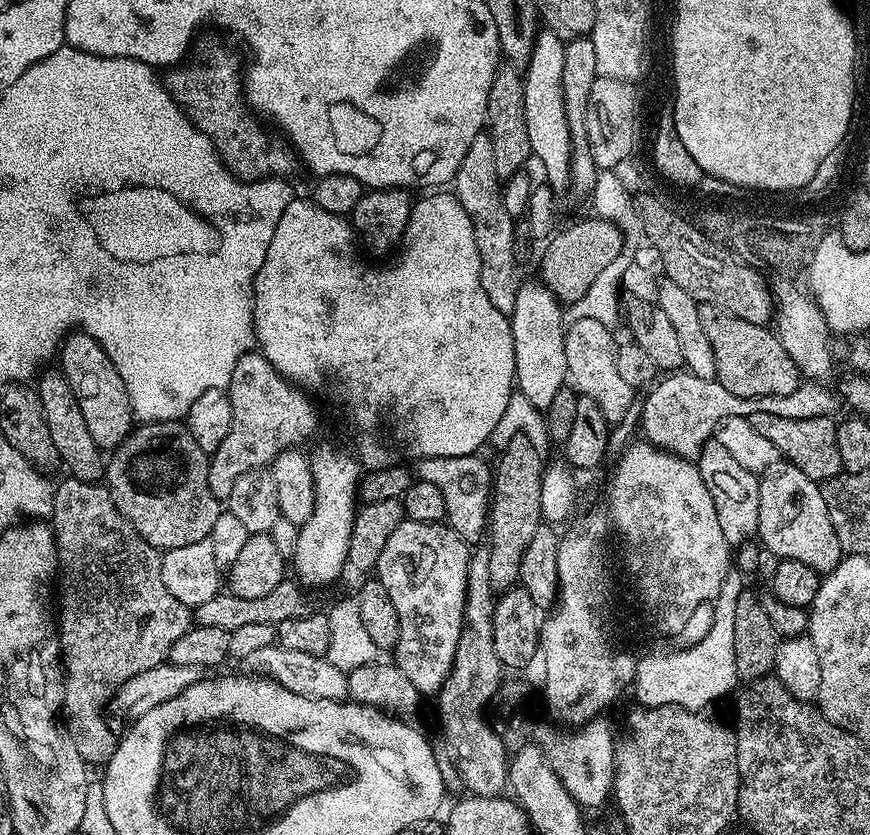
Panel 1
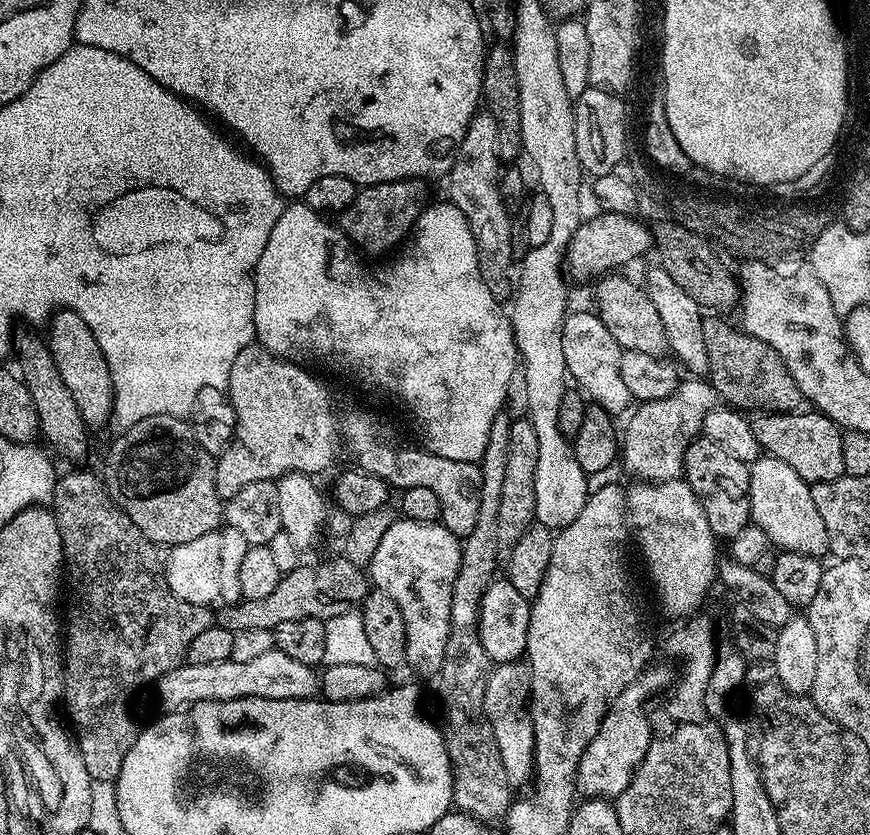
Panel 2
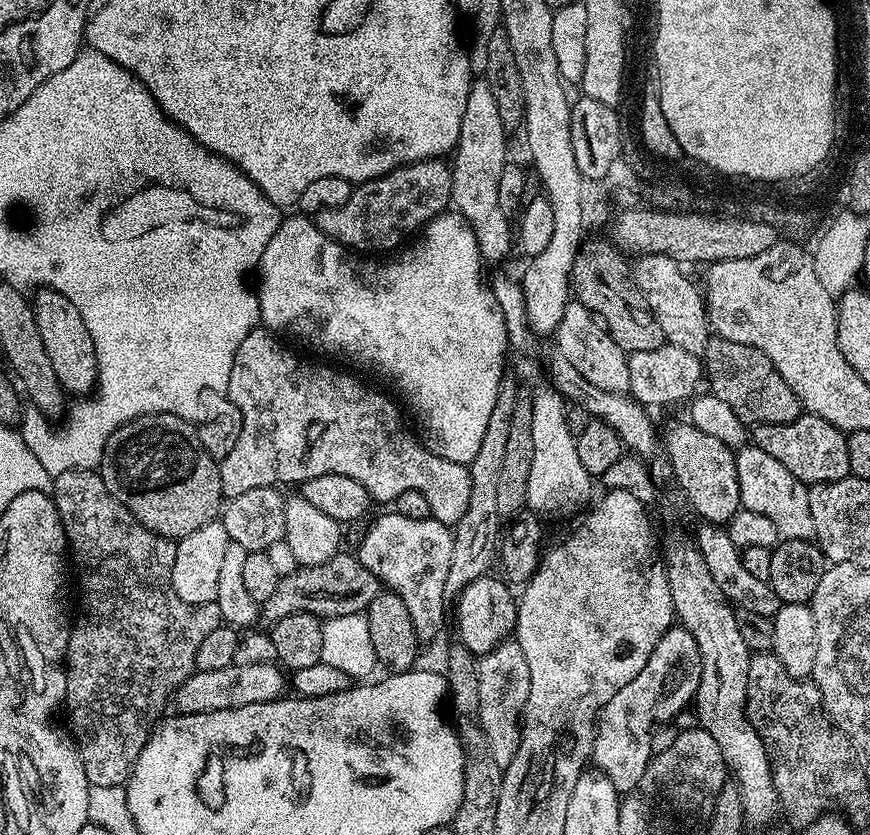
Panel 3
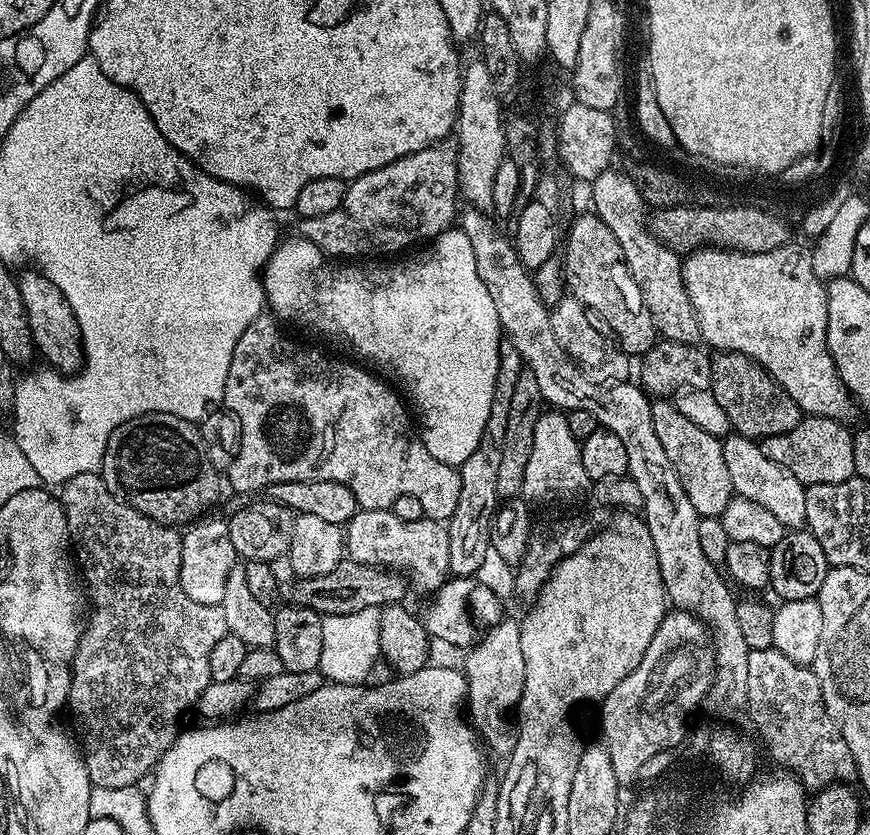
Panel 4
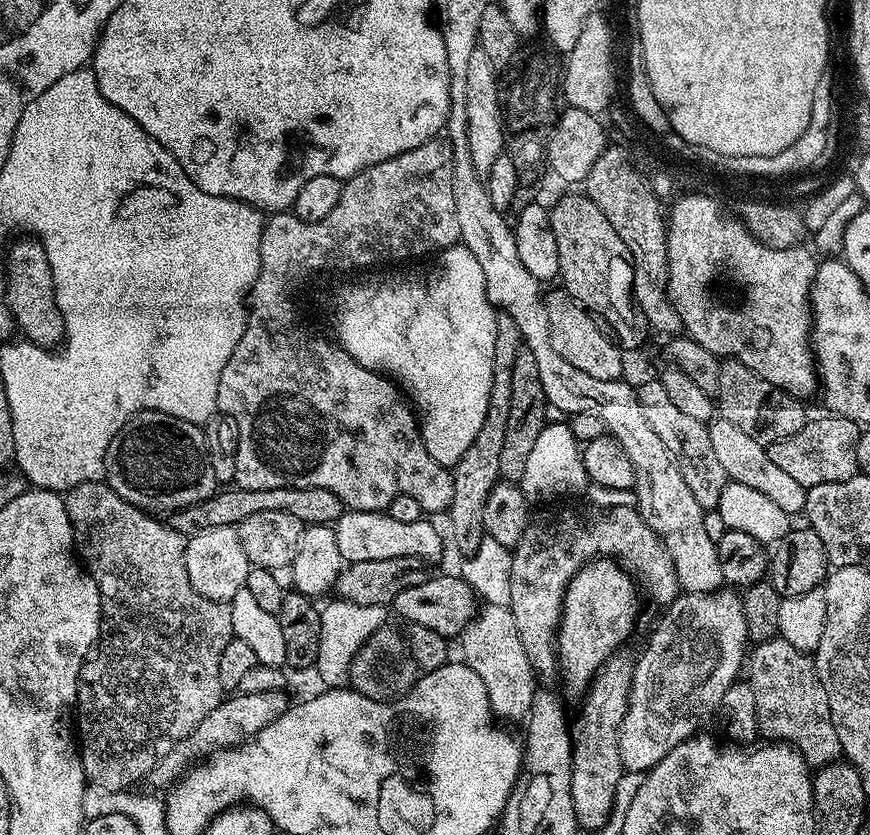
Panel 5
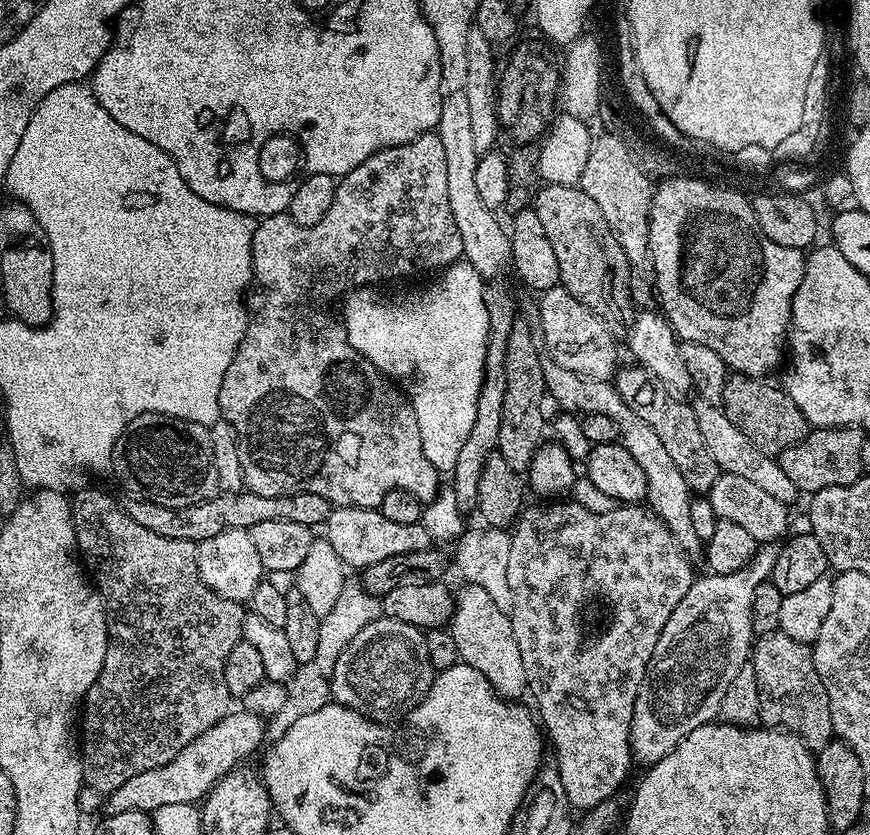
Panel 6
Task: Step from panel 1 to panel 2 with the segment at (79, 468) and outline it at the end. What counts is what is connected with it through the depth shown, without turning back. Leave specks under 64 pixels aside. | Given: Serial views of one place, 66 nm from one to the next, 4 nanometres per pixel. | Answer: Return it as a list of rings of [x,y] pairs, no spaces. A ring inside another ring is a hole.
[[[28,330],[15,337],[14,348],[20,351],[20,368],[18,375],[30,390],[30,398],[34,398],[34,410],[38,410],[40,436],[48,439],[47,447],[53,453],[65,456],[68,460],[80,460],[88,452],[88,435],[90,429],[85,424],[70,390],[66,390],[66,382],[62,382],[62,374],[58,374],[58,366],[54,366],[54,358],[50,354],[45,337],[39,331]]]

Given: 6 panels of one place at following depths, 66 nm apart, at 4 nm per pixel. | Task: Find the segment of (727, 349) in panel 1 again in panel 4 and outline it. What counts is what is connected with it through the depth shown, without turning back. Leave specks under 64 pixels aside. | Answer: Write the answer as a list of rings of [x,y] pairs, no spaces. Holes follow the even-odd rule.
[[[716,352],[712,356],[712,386],[714,398],[718,398],[718,406],[726,410],[733,429],[739,435],[749,438],[763,438],[774,434],[786,434],[786,430],[794,430],[802,419],[800,407],[784,392],[778,390],[778,385],[770,373],[757,360],[746,358],[746,354],[737,352]]]

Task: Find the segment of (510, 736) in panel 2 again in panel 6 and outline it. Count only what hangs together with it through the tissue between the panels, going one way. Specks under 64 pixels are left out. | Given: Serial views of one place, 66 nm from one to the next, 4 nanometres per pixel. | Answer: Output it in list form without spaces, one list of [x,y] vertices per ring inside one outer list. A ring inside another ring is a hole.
[[[465,583],[463,587],[461,592],[455,593],[450,621],[450,631],[454,638],[454,646],[458,646],[460,660],[474,666],[474,670],[486,674],[486,678],[501,696],[523,697],[528,683],[526,670],[522,667],[522,653],[518,650],[518,638],[514,638],[511,615],[500,610],[493,596],[482,586]]]

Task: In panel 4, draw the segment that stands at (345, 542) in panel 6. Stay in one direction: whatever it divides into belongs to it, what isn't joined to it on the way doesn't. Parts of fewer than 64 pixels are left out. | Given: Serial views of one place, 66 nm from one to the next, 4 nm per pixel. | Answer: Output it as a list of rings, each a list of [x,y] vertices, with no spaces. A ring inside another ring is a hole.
[[[390,510],[383,512],[357,511],[356,515],[346,525],[346,552],[349,557],[363,564],[373,564],[379,568],[394,568],[406,574],[411,587],[425,594],[436,592],[449,579],[450,573],[450,538],[448,529],[441,521],[427,518],[418,522],[402,522]]]

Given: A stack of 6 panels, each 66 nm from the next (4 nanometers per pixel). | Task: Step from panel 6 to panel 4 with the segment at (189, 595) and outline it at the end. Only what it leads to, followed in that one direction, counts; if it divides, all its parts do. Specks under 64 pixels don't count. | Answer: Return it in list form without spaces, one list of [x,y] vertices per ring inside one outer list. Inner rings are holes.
[[[91,472],[90,474],[77,474],[76,477],[70,478],[65,484],[59,485],[58,488],[58,499],[62,510],[66,514],[66,522],[68,523],[68,538],[70,541],[70,547],[74,553],[74,560],[77,565],[82,569],[82,580],[86,585],[87,595],[90,597],[90,611],[86,616],[86,627],[80,633],[80,641],[76,647],[76,653],[72,659],[72,681],[70,682],[70,690],[68,691],[68,703],[67,707],[72,708],[72,716],[76,719],[76,724],[80,727],[80,736],[78,735],[79,743],[82,745],[82,751],[84,754],[84,761],[86,762],[86,770],[88,771],[88,777],[90,782],[97,788],[102,786],[130,786],[131,784],[139,785],[141,783],[140,779],[147,777],[149,773],[153,771],[156,767],[157,761],[160,760],[160,756],[168,747],[171,746],[172,741],[176,739],[178,735],[178,727],[176,728],[176,723],[179,722],[180,716],[184,716],[192,709],[195,709],[196,703],[200,700],[200,695],[202,690],[206,690],[206,686],[212,683],[213,678],[210,674],[210,650],[214,650],[215,643],[218,642],[218,638],[222,638],[228,632],[228,627],[224,621],[224,616],[221,614],[219,607],[213,606],[211,604],[199,604],[194,602],[190,598],[186,598],[186,594],[181,590],[180,582],[180,542],[182,539],[181,533],[177,531],[173,525],[170,524],[160,524],[154,518],[150,518],[146,514],[142,514],[138,510],[134,510],[134,506],[130,506],[125,500],[119,500],[114,494],[110,494],[110,490],[104,484],[104,478],[99,472]]]

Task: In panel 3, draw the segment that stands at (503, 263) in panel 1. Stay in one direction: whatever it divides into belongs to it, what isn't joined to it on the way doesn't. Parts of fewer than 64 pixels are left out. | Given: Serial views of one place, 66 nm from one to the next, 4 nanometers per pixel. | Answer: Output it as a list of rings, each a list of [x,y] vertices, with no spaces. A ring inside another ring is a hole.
[[[483,78],[472,81],[470,98],[466,98],[466,111],[462,114],[462,130],[454,155],[452,170],[451,203],[455,211],[465,216],[478,242],[481,261],[496,264],[514,252],[514,228],[498,207],[498,178],[502,178],[508,156],[508,136],[502,118],[498,115],[498,102]]]

